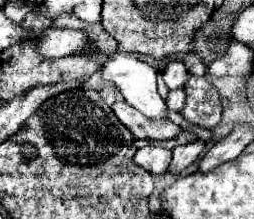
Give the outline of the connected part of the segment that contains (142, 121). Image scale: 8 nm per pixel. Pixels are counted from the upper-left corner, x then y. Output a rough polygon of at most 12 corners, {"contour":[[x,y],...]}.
{"contour":[[125,101],[111,109],[135,139],[165,141],[179,133],[167,119],[149,119]]}

